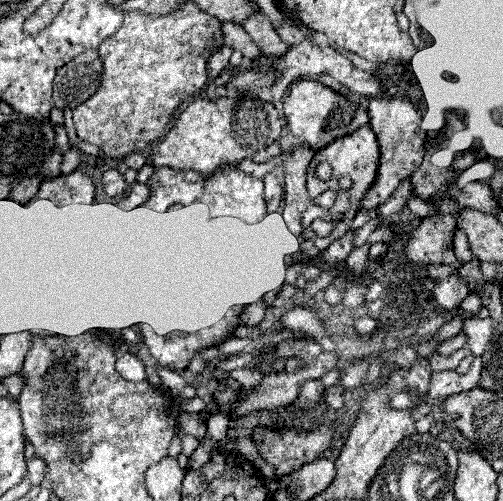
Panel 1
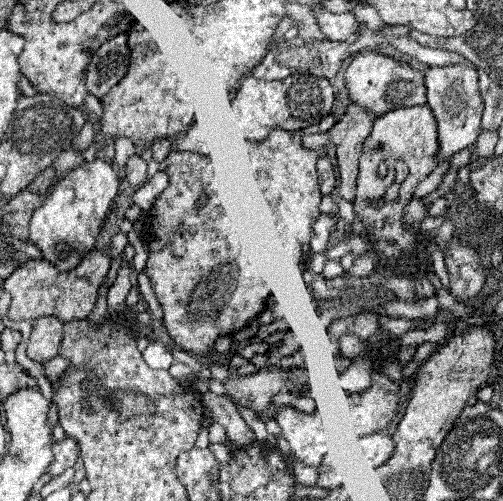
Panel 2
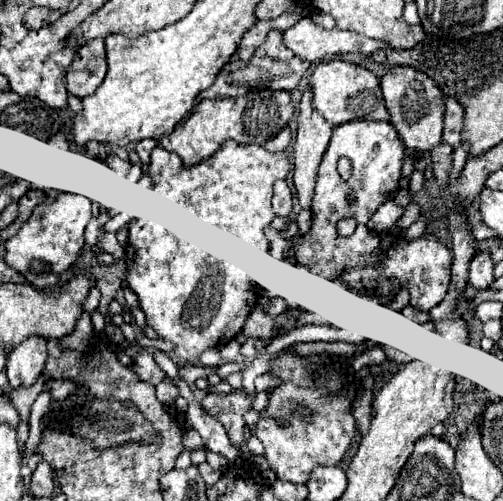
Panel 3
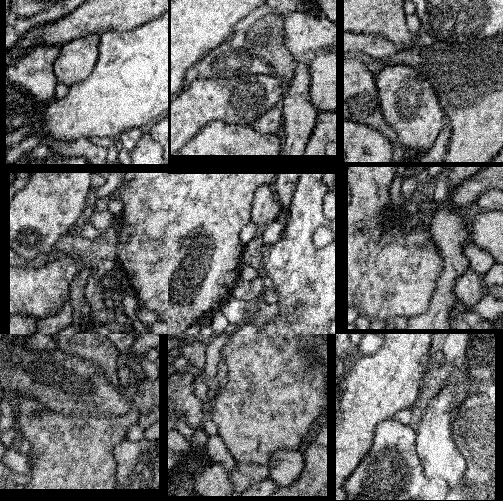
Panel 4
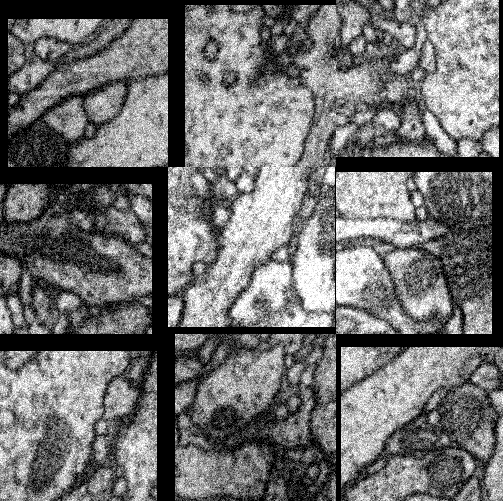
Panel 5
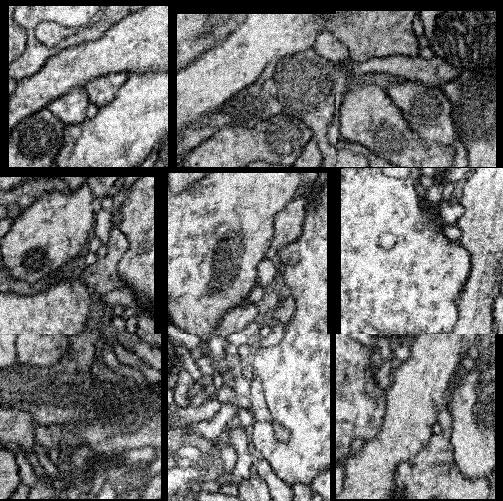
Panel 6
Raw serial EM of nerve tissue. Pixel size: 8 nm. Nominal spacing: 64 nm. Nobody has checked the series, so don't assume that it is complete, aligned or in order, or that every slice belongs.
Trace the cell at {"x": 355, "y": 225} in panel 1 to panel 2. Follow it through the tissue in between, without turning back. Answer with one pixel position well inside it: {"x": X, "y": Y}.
{"x": 433, "y": 182}

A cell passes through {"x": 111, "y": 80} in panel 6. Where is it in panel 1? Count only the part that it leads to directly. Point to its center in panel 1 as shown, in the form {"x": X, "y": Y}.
{"x": 76, "y": 82}

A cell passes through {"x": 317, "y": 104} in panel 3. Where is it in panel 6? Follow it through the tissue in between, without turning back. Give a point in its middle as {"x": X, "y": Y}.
{"x": 368, "y": 117}

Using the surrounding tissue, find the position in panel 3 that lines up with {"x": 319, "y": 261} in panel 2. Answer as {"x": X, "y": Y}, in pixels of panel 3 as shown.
{"x": 269, "y": 298}

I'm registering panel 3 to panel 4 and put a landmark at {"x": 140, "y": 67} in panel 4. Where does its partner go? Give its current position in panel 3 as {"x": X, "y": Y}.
{"x": 148, "y": 81}

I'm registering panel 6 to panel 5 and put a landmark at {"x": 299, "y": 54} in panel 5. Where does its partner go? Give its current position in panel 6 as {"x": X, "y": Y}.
{"x": 455, "y": 217}

